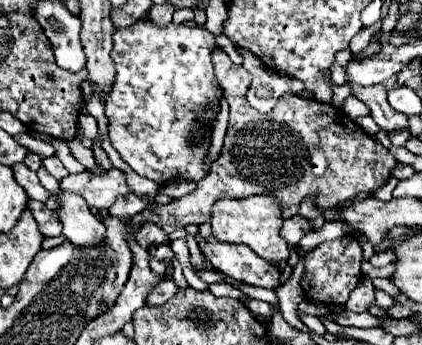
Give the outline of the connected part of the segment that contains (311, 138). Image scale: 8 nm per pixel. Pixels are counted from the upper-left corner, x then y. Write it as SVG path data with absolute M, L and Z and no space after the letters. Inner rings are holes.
M222 48L212 52L214 74L224 88L230 104L230 124L220 158L212 162L208 176L196 182L196 190L184 198L176 198L166 206L152 206L136 214L130 224L136 232L142 224L158 224L166 234L182 230L188 224L204 224L210 210L222 198L246 198L268 194L282 202L284 218L298 214L304 198L312 196L320 212L334 208L338 202L354 198L360 192L376 192L390 178L396 166L394 156L356 122L332 104L320 104L300 96L282 96L268 114L256 112L246 100L242 78L252 78L242 66L230 62Z

